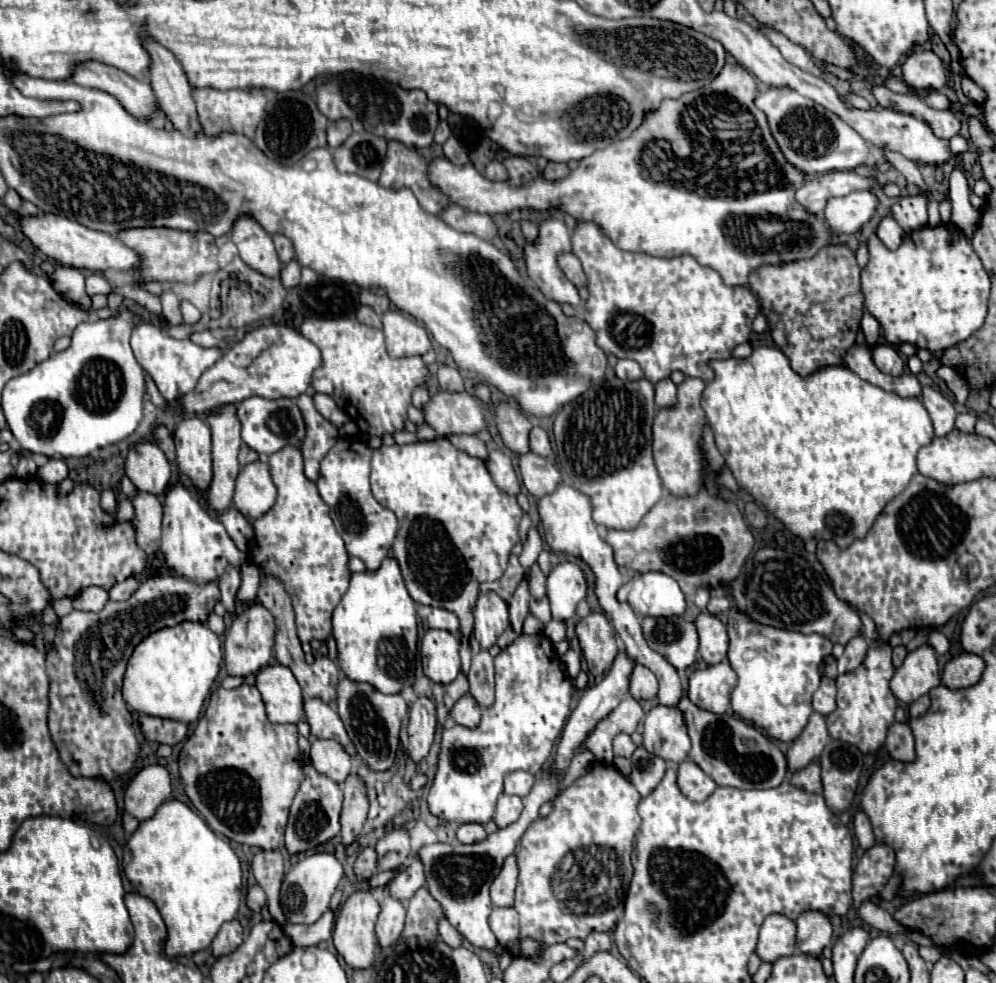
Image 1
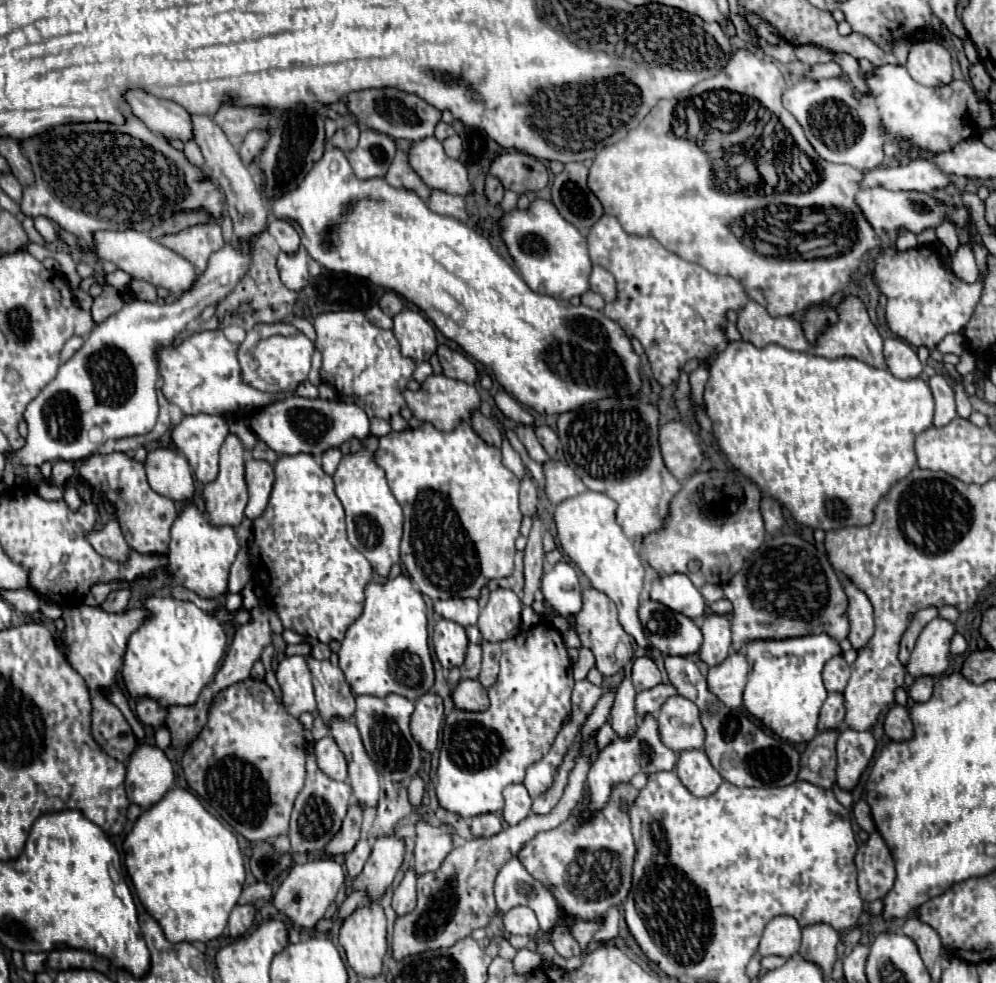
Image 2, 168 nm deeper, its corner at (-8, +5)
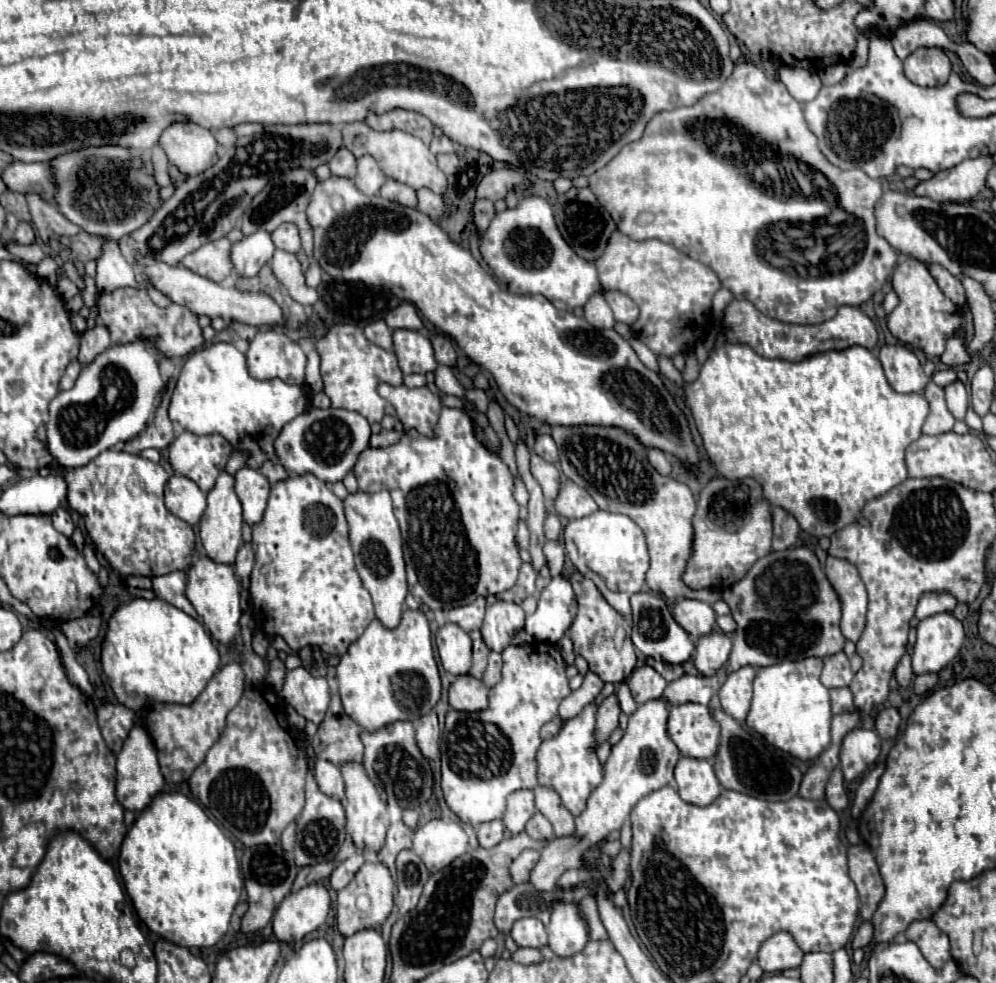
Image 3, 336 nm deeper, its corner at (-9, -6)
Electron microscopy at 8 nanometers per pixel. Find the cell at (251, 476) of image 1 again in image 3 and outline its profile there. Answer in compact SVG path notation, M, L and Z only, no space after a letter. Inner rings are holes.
M243 467L235 473L235 491L243 505L243 519L249 525L255 525L263 519L267 497L269 497L269 481L257 469Z

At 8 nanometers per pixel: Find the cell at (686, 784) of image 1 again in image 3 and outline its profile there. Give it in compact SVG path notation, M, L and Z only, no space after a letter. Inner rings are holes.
M681 757L675 767L675 781L683 801L693 805L711 805L719 797L719 781L713 765L705 759Z

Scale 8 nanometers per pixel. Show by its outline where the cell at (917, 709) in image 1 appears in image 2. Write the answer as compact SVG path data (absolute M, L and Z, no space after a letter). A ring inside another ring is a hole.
M920 676L914 680L914 684L910 686L910 698L914 702L928 702L932 696L932 686L934 686L934 678L932 676Z

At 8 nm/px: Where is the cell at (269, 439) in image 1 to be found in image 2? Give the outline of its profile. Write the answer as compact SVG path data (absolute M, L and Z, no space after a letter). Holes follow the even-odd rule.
M290 394L288 398L266 406L260 414L256 414L250 420L250 426L254 434L278 454L306 452L312 456L322 456L326 450L342 446L352 436L366 438L370 434L368 416L356 404L346 404L340 400L322 400L322 398L308 400L296 394Z

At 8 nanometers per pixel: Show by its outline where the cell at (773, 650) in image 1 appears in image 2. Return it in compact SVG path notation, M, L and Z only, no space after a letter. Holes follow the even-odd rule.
M828 634L748 642L750 674L744 690L744 708L782 740L794 744L810 742L818 732L820 706L828 694L822 682L822 668L836 654L840 654L840 646Z

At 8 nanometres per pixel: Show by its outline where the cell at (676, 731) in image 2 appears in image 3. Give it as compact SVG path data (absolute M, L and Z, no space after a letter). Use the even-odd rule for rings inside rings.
M697 703L671 707L667 733L683 757L713 759L719 745L719 725L711 719L711 709Z

